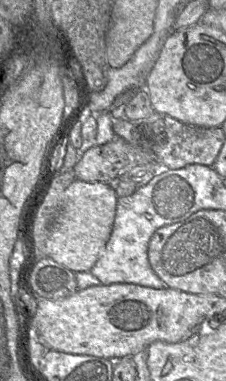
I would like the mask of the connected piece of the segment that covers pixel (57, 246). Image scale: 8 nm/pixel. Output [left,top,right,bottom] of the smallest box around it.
[45,179,117,273]

